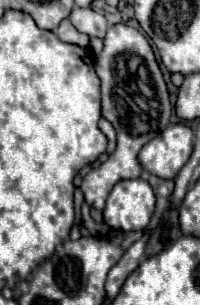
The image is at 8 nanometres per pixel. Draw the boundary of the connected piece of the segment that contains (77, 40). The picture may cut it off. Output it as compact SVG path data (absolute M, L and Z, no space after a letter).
M64 19L64 21L60 23L60 27L58 27L54 33L56 33L56 37L58 37L60 41L72 43L72 45L80 45L80 47L86 47L88 41L90 41L86 35L78 33L78 31L72 27L72 23L70 23L68 19Z

